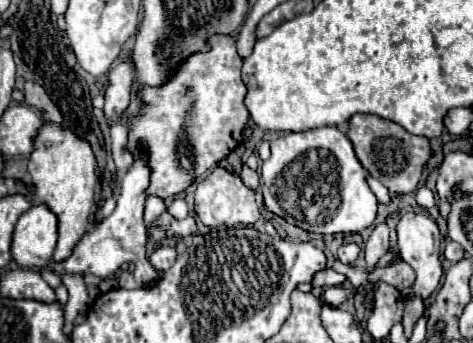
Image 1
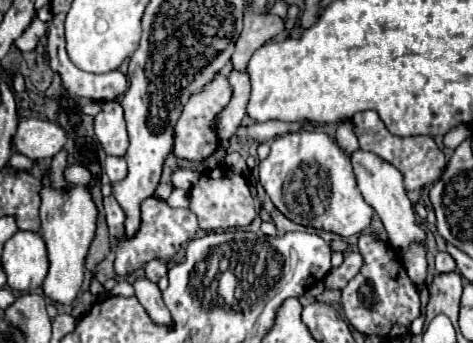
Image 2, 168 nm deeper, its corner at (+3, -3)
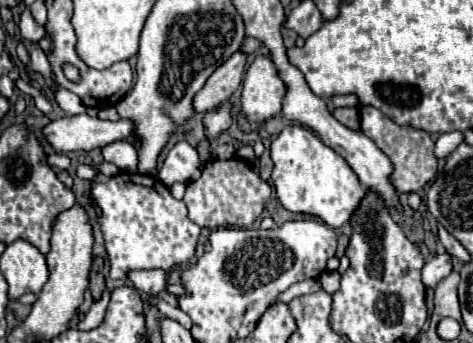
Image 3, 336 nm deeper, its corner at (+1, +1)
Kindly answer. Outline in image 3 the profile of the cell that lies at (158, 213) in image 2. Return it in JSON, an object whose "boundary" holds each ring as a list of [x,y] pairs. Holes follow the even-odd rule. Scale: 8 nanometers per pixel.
{"boundary":[[[118,173],[114,177],[110,177],[106,183],[94,185],[86,193],[86,197],[92,207],[100,207],[98,225],[104,235],[104,247],[108,253],[112,279],[126,279],[126,273],[134,271],[134,269],[170,271],[172,267],[182,265],[194,257],[194,251],[196,251],[196,245],[200,239],[200,227],[188,219],[184,201],[174,199],[170,195],[168,187],[160,179],[156,179],[152,175],[144,175],[144,173]]]}

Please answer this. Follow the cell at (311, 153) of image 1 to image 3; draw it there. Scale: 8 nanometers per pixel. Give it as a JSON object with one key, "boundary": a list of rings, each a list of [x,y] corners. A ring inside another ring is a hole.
{"boundary":[[[288,125],[282,133],[272,141],[270,155],[274,161],[272,183],[276,187],[276,195],[280,203],[292,213],[316,215],[330,227],[344,225],[364,197],[364,189],[348,169],[348,163],[328,149],[310,129],[302,125]]]}

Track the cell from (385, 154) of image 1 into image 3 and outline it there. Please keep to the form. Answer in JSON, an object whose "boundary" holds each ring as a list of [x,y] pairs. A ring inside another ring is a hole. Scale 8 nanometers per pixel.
{"boundary":[[[362,107],[360,109],[360,131],[370,137],[380,151],[384,151],[392,165],[392,185],[398,195],[402,193],[416,193],[420,191],[426,183],[430,183],[436,175],[438,159],[434,157],[434,141],[430,135],[422,129],[412,129],[412,127],[400,127],[392,119],[388,119],[382,111],[376,107]]]}

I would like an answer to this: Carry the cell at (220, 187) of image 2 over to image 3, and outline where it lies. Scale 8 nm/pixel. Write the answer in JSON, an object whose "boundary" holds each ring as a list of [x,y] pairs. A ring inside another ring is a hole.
{"boundary":[[[208,159],[204,163],[200,179],[186,185],[184,203],[188,207],[188,219],[206,229],[218,227],[240,227],[246,229],[252,225],[264,211],[270,201],[272,187],[264,181],[248,163],[242,159]]]}

